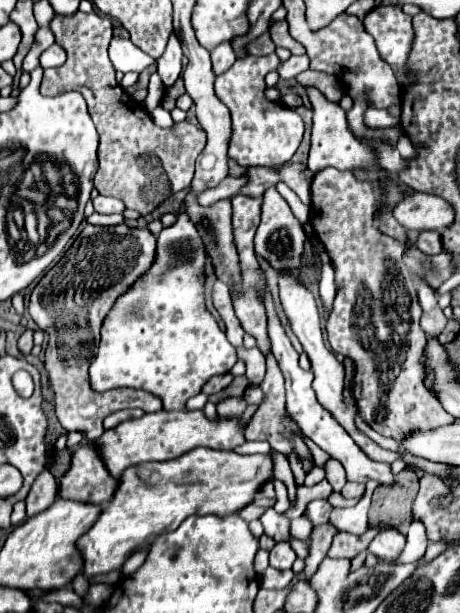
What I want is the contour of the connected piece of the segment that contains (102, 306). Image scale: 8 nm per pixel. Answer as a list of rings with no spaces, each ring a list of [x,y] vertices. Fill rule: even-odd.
[[[87,224],[63,258],[47,270],[39,284],[31,292],[27,312],[35,324],[49,336],[45,348],[45,372],[53,388],[55,414],[61,426],[85,432],[87,440],[103,434],[103,418],[123,408],[141,408],[145,412],[157,412],[161,408],[159,398],[143,394],[141,390],[117,388],[113,392],[95,394],[87,382],[87,366],[91,364],[97,344],[101,322],[111,308],[111,302],[131,282],[151,266],[155,258],[155,236],[147,228],[117,226],[91,226]]]

